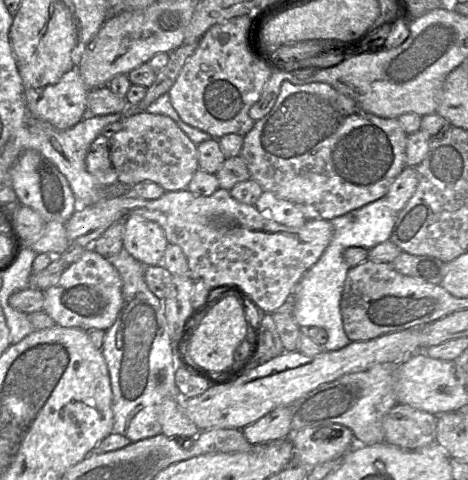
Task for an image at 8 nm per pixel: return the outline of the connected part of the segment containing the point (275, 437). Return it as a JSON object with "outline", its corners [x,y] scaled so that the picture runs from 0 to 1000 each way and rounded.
{"outline":[[[596,848],[517,894],[517,902],[536,927],[618,915],[624,908],[622,877],[620,848]]]}

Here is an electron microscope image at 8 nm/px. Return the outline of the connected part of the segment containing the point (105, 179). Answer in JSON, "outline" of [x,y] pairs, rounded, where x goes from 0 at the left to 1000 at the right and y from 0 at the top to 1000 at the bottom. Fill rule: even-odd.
{"outline":[[[212,281],[192,302],[184,325],[186,356],[218,388],[252,379],[235,333],[233,288]]]}

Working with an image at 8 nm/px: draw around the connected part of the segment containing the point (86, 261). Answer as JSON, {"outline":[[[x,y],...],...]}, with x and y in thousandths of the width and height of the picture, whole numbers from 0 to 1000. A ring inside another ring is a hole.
{"outline":[[[184,519],[177,533],[141,558],[126,585],[92,606],[94,650],[122,677],[145,683],[229,690],[248,669],[265,621],[261,581],[250,560],[199,519]]]}

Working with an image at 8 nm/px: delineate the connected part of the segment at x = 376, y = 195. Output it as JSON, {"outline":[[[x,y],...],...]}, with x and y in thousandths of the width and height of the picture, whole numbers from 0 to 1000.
{"outline":[[[607,171],[581,227],[562,246],[545,252],[541,267],[521,283],[513,325],[530,348],[534,373],[547,377],[562,398],[581,400],[598,413],[626,421],[645,438],[656,458],[688,456],[705,460],[712,454],[818,413],[829,402],[838,379],[870,346],[870,292],[872,281],[848,246],[814,246],[780,233],[754,206],[726,194],[703,175],[658,173],[628,177],[620,171]]]}

